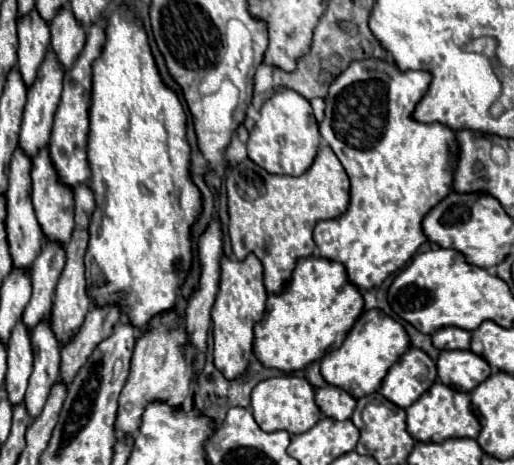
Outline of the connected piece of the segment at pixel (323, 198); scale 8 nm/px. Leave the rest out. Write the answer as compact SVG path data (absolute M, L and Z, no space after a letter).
M325 144L319 148L319 154L317 154L313 166L311 166L305 174L301 174L301 176L277 176L277 174L269 174L267 170L261 170L261 166L257 166L251 158L245 158L245 160L241 160L237 166L233 166L233 168L227 172L225 184L227 184L227 204L229 204L229 238L231 246L233 246L233 254L235 254L237 260L245 260L249 254L255 254L255 256L261 260L261 264L263 264L263 268L265 268L265 288L267 288L269 294L281 294L281 292L285 290L287 282L289 282L291 276L293 276L295 262L297 262L299 258L313 256L313 252L315 252L315 248L317 248L317 246L315 246L315 240L313 240L313 228L315 228L315 224L317 224L319 220L329 220L329 218L341 216L341 214L347 210L347 206L349 206L349 178L347 178L345 170L343 170L341 162L339 162L337 156L333 154L333 150L331 150L329 146L325 146Z

